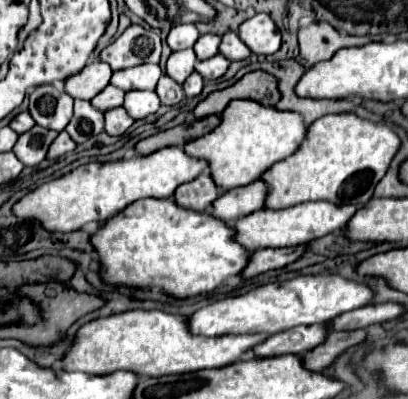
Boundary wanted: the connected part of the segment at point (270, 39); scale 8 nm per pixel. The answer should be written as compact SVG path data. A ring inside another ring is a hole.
M257 13L239 27L239 37L257 55L273 55L281 47L281 33L267 13Z

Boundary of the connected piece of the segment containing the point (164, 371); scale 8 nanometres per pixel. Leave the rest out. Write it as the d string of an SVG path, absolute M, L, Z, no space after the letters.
M133 309L111 317L95 319L83 325L77 333L77 341L63 359L65 371L85 371L105 375L109 371L135 371L139 377L161 377L173 373L189 373L213 367L225 367L239 361L245 353L253 351L257 343L269 339L267 333L253 335L219 335L205 337L195 335L189 329L187 315L173 315L159 309Z

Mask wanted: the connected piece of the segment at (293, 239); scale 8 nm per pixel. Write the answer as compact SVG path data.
M309 201L299 203L287 209L263 209L247 215L245 219L237 221L237 239L241 245L245 245L249 251L265 249L265 247L295 247L301 243L309 243L313 239L325 237L333 231L345 231L349 219L359 211L357 205L341 205L325 203L325 201Z

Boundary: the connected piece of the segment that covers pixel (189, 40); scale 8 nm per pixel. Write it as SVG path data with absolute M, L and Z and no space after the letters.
M193 23L189 25L175 25L171 31L169 31L169 37L167 37L167 43L173 51L181 51L181 49L189 49L195 45L195 41L199 39L199 31Z

